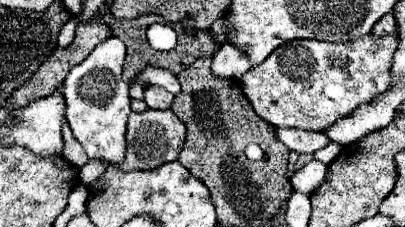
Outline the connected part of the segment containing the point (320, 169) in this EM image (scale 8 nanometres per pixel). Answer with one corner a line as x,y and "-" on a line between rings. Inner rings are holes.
312,160
302,170
296,170
296,174
290,178
290,184
296,192
312,194
322,184
322,180
326,178
326,172
328,172
326,164

